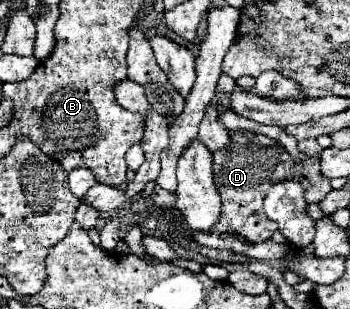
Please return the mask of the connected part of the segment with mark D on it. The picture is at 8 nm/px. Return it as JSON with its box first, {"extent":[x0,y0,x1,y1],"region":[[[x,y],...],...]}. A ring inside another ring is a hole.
{"extent":[209,129,331,243],"region":[[[239,129],[229,131],[229,147],[213,153],[213,181],[221,195],[223,207],[221,207],[219,221],[209,229],[209,233],[239,235],[249,243],[267,241],[277,231],[277,225],[269,221],[261,209],[263,209],[265,193],[269,191],[273,183],[279,181],[277,173],[301,173],[301,175],[291,175],[289,179],[301,181],[301,185],[305,185],[309,203],[319,203],[331,191],[329,179],[321,175],[317,155],[307,157],[303,161],[295,161],[285,151],[283,145],[279,145],[267,135],[257,135],[257,133],[239,131]]]}

